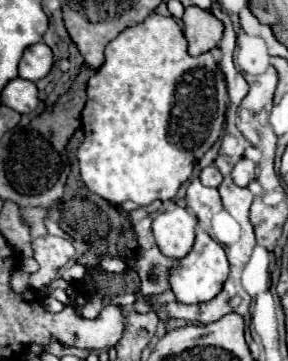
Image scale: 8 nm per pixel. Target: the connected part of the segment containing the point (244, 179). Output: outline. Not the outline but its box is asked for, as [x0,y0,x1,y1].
[233,158,257,186]

